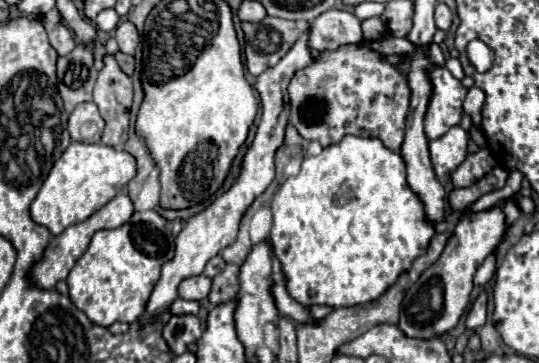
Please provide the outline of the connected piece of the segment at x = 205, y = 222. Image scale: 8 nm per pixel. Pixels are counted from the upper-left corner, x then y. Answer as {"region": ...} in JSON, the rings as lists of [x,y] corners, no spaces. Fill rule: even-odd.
{"region":[[[302,30],[300,38],[296,40],[296,44],[288,50],[288,54],[272,68],[268,68],[266,72],[262,72],[256,78],[254,88],[260,94],[262,100],[262,118],[260,124],[256,128],[256,136],[248,148],[248,152],[242,158],[242,166],[240,166],[240,174],[234,180],[234,184],[230,186],[228,192],[220,194],[208,208],[204,208],[200,214],[192,216],[190,220],[186,220],[184,228],[180,230],[180,234],[176,236],[176,254],[174,260],[170,260],[170,264],[164,264],[162,268],[162,276],[150,296],[148,302],[148,314],[150,316],[158,316],[166,306],[170,306],[176,298],[178,298],[178,284],[184,278],[190,276],[198,276],[204,270],[204,264],[216,256],[222,248],[226,248],[228,244],[232,244],[236,240],[238,234],[238,226],[240,220],[244,216],[244,212],[248,210],[248,206],[270,186],[270,182],[274,180],[274,154],[276,150],[284,144],[284,136],[286,136],[286,126],[290,122],[290,98],[288,98],[288,84],[292,80],[292,76],[296,74],[296,70],[302,70],[306,66],[312,64],[312,54],[308,48],[308,36],[310,30]]]}

